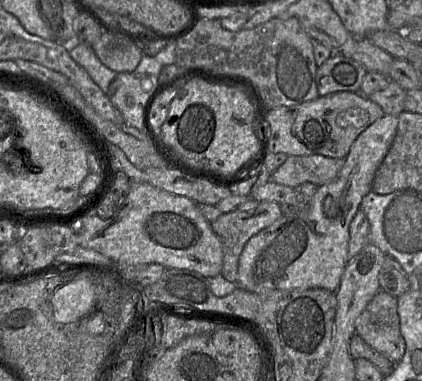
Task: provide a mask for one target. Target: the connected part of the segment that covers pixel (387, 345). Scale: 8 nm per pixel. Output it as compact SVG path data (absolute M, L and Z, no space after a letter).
M380 290L357 318L355 329L368 345L396 364L405 352L397 307L397 297Z

